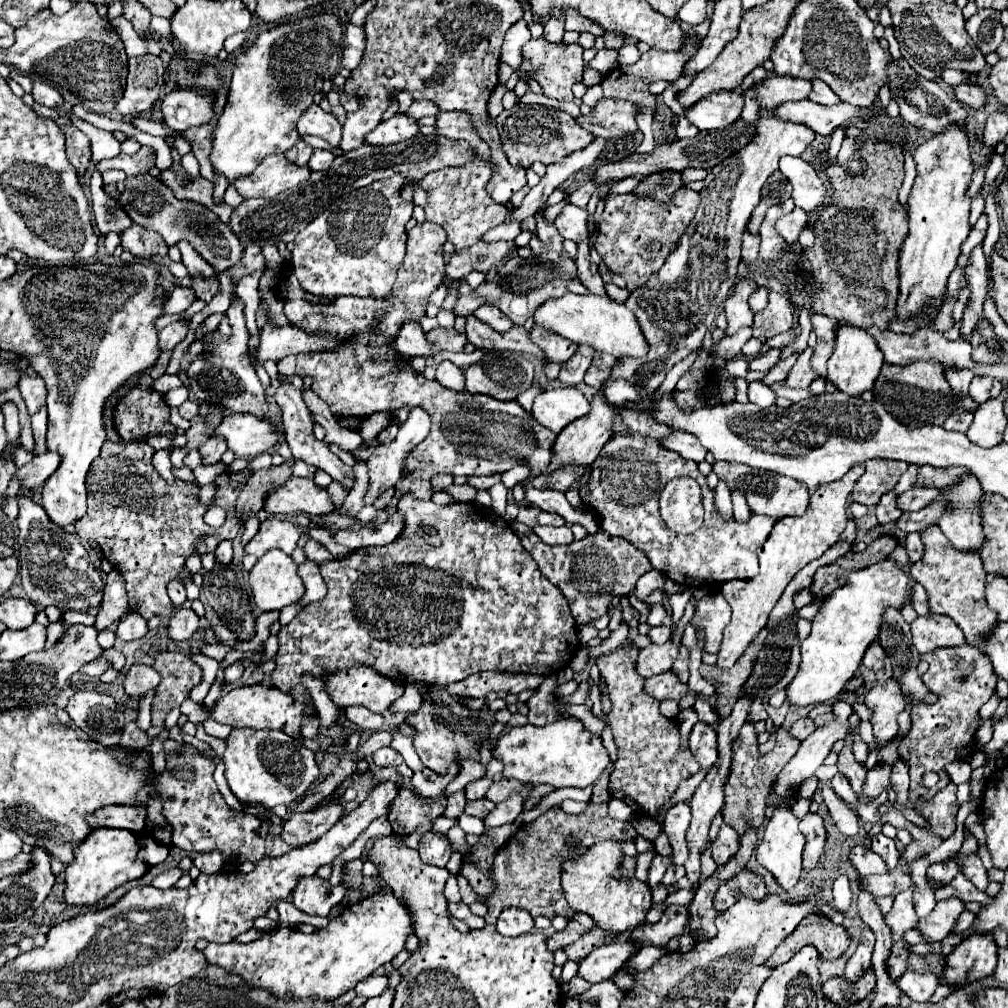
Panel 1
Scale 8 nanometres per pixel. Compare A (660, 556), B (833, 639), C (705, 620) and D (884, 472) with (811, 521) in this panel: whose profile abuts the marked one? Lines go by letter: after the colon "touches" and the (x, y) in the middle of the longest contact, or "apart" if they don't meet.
A: touches (757, 558)
B: apart
C: touches (729, 619)
D: touches (857, 481)

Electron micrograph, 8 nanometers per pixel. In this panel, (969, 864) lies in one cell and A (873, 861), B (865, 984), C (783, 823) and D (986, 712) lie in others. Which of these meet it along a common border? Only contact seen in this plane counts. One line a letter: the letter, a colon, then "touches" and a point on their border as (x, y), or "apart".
A: apart
B: apart
C: apart
D: apart

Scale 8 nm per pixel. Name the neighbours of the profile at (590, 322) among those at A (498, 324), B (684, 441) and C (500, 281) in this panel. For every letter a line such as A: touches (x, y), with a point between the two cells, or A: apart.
A: apart
B: apart
C: touches (547, 301)

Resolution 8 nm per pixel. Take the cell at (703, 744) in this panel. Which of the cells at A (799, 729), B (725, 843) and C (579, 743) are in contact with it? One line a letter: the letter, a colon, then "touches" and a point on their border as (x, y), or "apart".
A: apart
B: apart
C: apart

